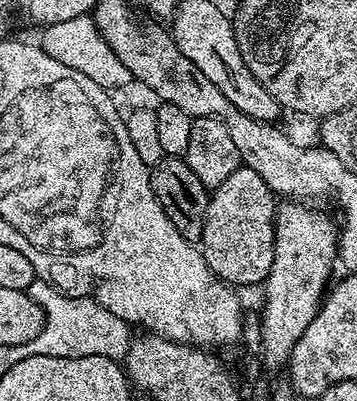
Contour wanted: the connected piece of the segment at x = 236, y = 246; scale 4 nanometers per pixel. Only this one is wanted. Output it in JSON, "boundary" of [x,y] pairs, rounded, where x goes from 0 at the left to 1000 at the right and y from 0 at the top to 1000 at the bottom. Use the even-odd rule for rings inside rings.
{"boundary":[[[689,414],[647,429],[625,459],[594,476],[557,621],[608,693],[664,718],[739,706],[768,653],[773,516],[756,466],[711,421]]]}

